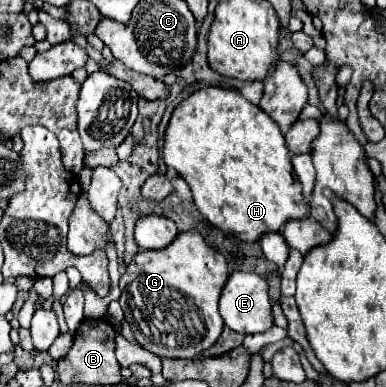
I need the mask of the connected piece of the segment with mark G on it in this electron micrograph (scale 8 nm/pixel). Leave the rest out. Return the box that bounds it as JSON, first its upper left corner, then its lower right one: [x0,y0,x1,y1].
[119,213,229,359]

